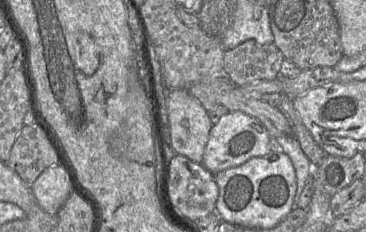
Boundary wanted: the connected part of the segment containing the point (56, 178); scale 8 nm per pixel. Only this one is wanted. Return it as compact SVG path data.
M58 164L44 169L31 191L36 203L51 215L56 215L69 195L75 193L69 170Z

